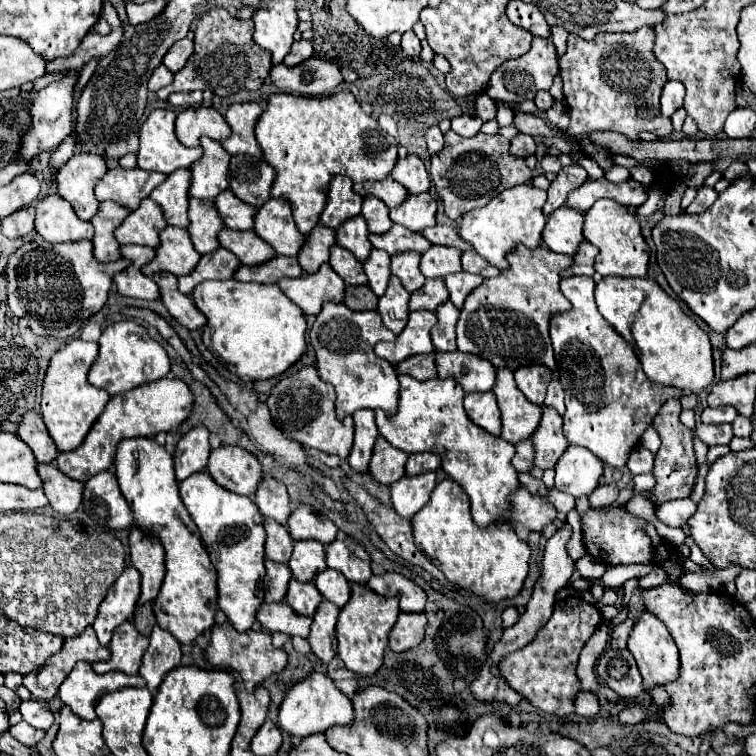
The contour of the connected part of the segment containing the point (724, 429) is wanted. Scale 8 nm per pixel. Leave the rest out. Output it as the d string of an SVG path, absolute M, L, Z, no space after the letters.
M699 422L695 426L695 436L699 440L703 440L707 446L715 446L715 444L729 444L733 432L731 432L731 424L703 424Z

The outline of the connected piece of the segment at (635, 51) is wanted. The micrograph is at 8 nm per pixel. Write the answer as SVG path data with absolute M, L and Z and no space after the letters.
M643 26L631 34L597 34L593 40L583 40L569 34L567 52L559 58L563 78L563 94L569 106L571 124L567 128L569 142L595 160L603 170L613 166L615 154L589 138L597 130L613 130L639 142L639 132L651 130L657 136L671 136L673 126L669 118L661 116L659 96L667 82L665 66L653 56L655 30Z

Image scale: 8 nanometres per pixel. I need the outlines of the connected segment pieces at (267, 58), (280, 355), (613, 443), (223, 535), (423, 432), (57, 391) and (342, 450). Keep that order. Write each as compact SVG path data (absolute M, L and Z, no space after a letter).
M217 6L207 10L195 28L195 52L187 64L175 74L173 84L157 92L159 100L165 100L173 92L193 92L193 90L211 90L217 96L229 96L237 90L259 90L269 76L273 66L271 54L253 42L253 20L239 20L231 16L225 8Z
M213 280L201 282L193 290L195 306L205 314L207 324L203 328L203 342L219 356L223 366L235 376L249 376L251 380L267 380L279 376L293 366L305 352L305 316L277 284L251 284L239 280Z
M589 276L563 278L561 292L571 302L571 310L551 316L549 332L559 368L559 382L565 388L565 406L567 406L563 414L563 432L569 444L577 444L591 450L603 464L609 464L613 468L623 468L629 460L631 450L639 444L641 434L645 432L645 428L649 428L653 416L659 412L663 402L667 402L667 398L681 398L681 390L671 386L659 386L647 380L631 344L627 344L625 338L619 336L615 328L611 328L609 322L599 314L593 290L595 282Z
M205 470L191 474L179 484L181 500L201 532L201 540L217 570L219 608L227 614L237 632L245 632L255 622L255 612L263 604L265 576L265 530L263 516L249 496L239 496L219 486Z
M399 376L399 406L393 416L375 410L379 434L395 448L407 454L435 452L441 458L445 474L461 484L471 502L473 520L485 528L497 518L507 520L507 496L519 484L517 472L511 466L515 446L503 438L487 434L467 416L463 408L465 392L455 378L433 378L419 382L411 376Z
M77 338L67 346L63 346L61 350L57 350L49 362L49 368L43 380L41 416L45 420L49 436L53 438L53 442L61 452L73 450L83 442L85 434L89 432L89 428L99 418L99 414L103 412L105 404L111 398L103 388L97 388L87 380L87 372L95 362L97 354L99 354L97 342L85 342Z
M313 366L301 368L299 372L283 378L271 388L267 406L273 418L273 424L289 438L303 446L317 448L325 454L335 454L341 460L347 460L353 446L353 430L337 420L335 416L335 392L333 386L323 382Z

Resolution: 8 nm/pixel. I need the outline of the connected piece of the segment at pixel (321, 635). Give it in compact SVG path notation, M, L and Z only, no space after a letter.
M323 600L319 604L319 610L313 616L313 626L307 640L313 652L317 654L317 658L323 662L329 662L337 654L337 642L335 642L337 614L339 614L339 608L333 602Z

